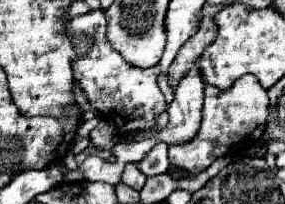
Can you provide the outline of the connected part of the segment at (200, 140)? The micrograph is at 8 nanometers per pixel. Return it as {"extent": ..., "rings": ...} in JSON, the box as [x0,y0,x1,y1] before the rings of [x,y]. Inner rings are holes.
{"extent":[168,75,268,175],"rings":[[[242,75],[226,91],[206,85],[200,129],[190,141],[168,145],[170,163],[184,169],[188,175],[196,175],[218,157],[238,155],[258,145],[266,127],[266,117],[268,117],[268,95],[254,75]]]}

